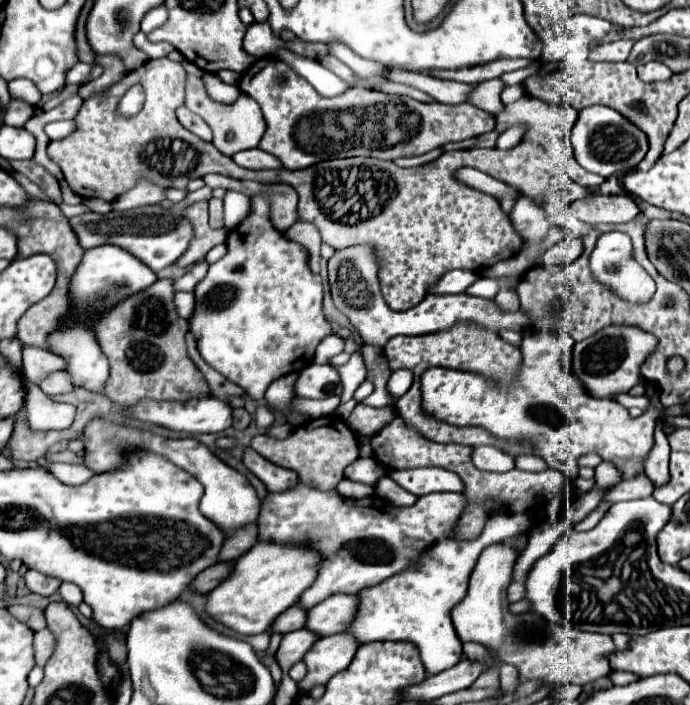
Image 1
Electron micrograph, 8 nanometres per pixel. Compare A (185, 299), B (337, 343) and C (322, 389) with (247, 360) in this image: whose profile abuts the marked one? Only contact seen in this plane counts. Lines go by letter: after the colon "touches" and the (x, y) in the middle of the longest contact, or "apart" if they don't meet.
A: touches (193, 306)
B: touches (318, 345)
C: touches (305, 366)

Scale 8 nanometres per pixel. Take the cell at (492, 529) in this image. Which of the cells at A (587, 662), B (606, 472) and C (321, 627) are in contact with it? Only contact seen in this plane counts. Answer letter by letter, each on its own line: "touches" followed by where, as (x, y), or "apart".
A: touches (466, 591)
B: apart
C: touches (354, 613)

